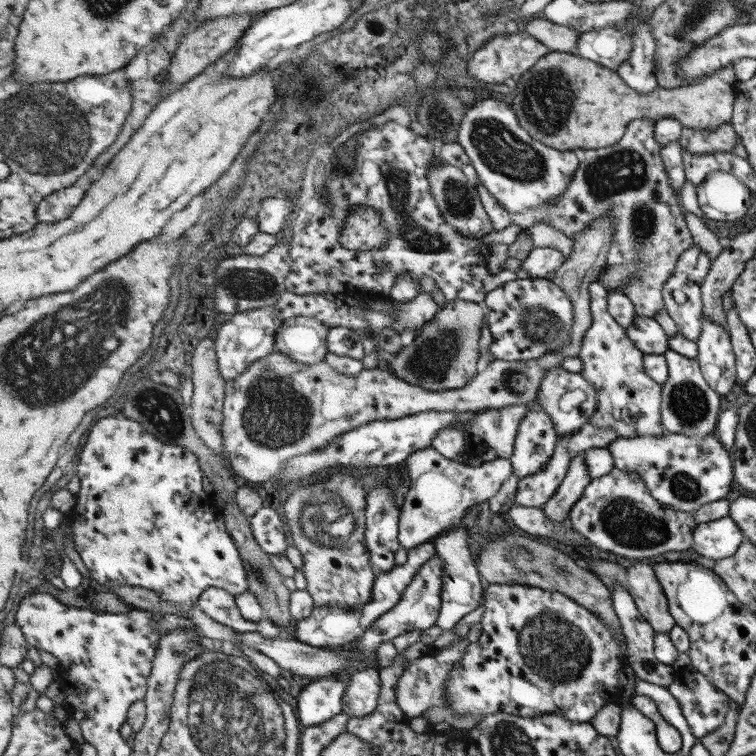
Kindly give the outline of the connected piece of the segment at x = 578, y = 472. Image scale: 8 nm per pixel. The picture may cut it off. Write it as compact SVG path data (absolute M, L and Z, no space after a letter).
M586 452L581 453L571 461L566 479L559 487L558 493L543 508L545 514L554 522L565 522L570 518L572 506L581 500L591 479L586 463Z

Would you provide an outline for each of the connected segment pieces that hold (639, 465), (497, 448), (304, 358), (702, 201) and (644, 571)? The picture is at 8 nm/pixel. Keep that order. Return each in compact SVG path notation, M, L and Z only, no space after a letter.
M665 432L659 436L646 435L643 437L634 437L634 438L623 438L623 439L618 438L614 442L611 442L611 444L607 445L605 448L607 448L607 451L609 451L610 455L612 456L612 463L615 468L637 474L637 476L640 479L642 479L642 481L645 483L646 487L650 491L650 494L654 497L654 499L657 502L660 502L665 507L672 508L673 510L676 511L691 513L694 510L697 510L700 506L703 506L704 504L719 499L724 499L725 494L729 492L730 486L733 483L731 451L725 450L723 445L721 445L719 441L715 440L715 438L713 438L712 435L698 437L698 436L685 436L685 434Z
M523 405L489 407L473 414L473 417L459 428L467 441L465 447L468 458L493 449L497 456L510 459L515 451L519 427L527 416L527 409L528 407Z
M305 316L289 318L275 334L277 344L275 344L274 351L280 350L285 356L293 358L293 361L297 361L299 364L319 365L330 353L327 345L327 336L330 332L331 327L325 325L325 322L321 322L320 319Z
M713 171L696 187L696 199L705 218L737 220L753 202L753 192L733 174Z
M635 564L625 569L622 584L633 599L639 614L650 624L654 632L668 632L674 625L669 614L666 597L652 566Z

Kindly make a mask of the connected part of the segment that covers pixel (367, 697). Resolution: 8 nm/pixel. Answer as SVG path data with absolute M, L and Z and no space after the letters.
M379 669L357 671L344 696L344 713L351 717L371 714L378 707L381 689Z

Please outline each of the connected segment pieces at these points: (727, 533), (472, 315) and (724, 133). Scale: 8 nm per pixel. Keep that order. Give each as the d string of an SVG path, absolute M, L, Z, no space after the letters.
M727 516L697 523L692 528L690 547L698 556L716 561L731 556L744 540L738 526Z
M455 300L446 302L442 310L423 328L414 341L391 357L391 369L395 377L420 386L425 390L450 391L463 388L475 379L480 371L479 342L487 317L484 305Z
M730 120L712 129L692 129L682 127L678 143L691 154L712 152L732 152L738 136L734 133Z

